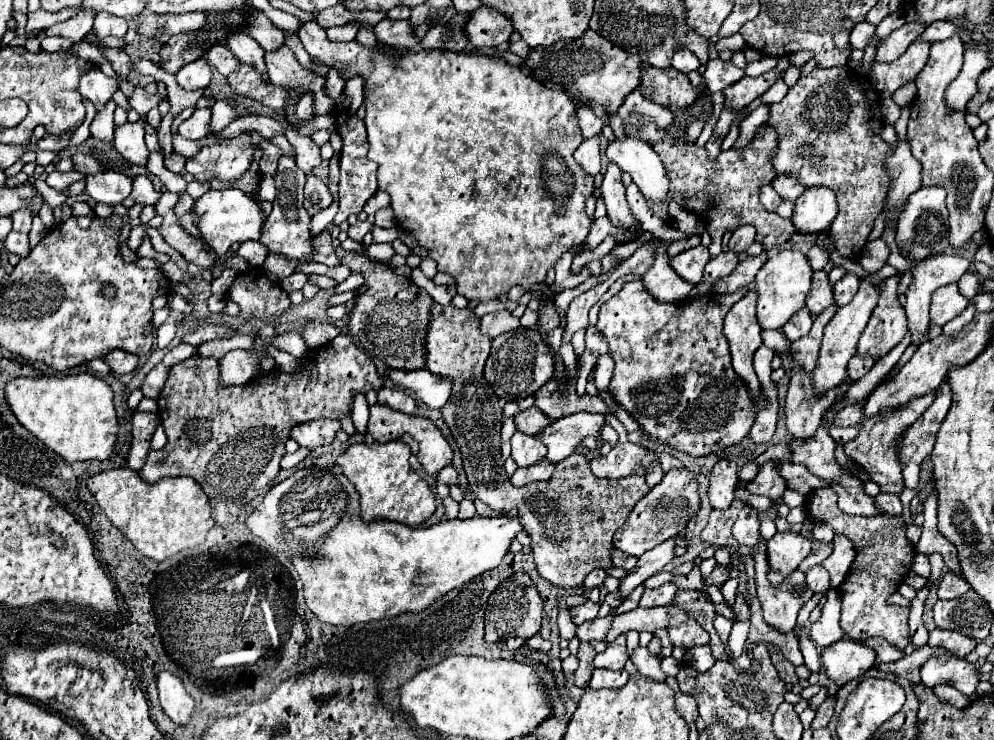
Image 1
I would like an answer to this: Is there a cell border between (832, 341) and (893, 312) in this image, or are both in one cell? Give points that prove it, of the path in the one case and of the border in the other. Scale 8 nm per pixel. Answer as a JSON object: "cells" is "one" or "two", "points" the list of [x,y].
{"cells":"two","points":[[857,354],[857,345],[861,333],[865,330],[871,318],[871,313],[873,313],[873,309],[877,306],[879,300],[878,285]]}

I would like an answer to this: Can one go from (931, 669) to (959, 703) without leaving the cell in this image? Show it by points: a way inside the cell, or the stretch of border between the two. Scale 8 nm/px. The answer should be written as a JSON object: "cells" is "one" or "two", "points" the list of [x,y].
{"cells":"two","points":[[934,688],[940,684],[949,684],[951,687],[955,687],[955,689],[958,689],[961,693],[963,693],[964,696],[970,696]]}

